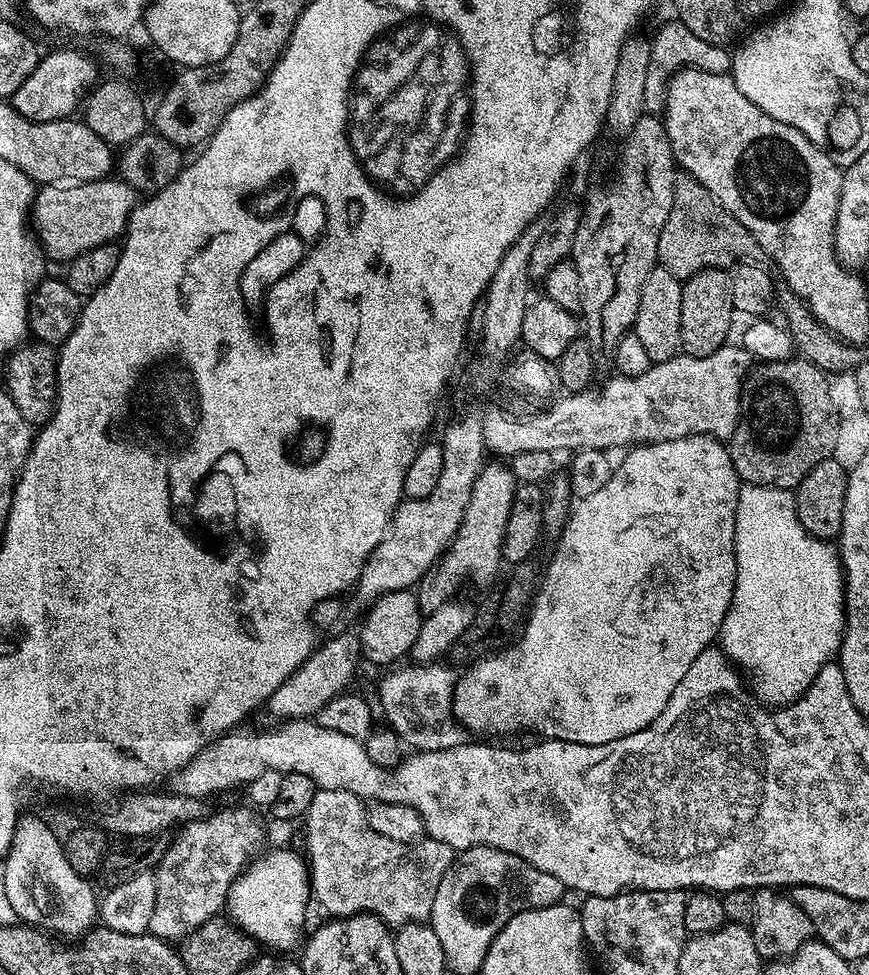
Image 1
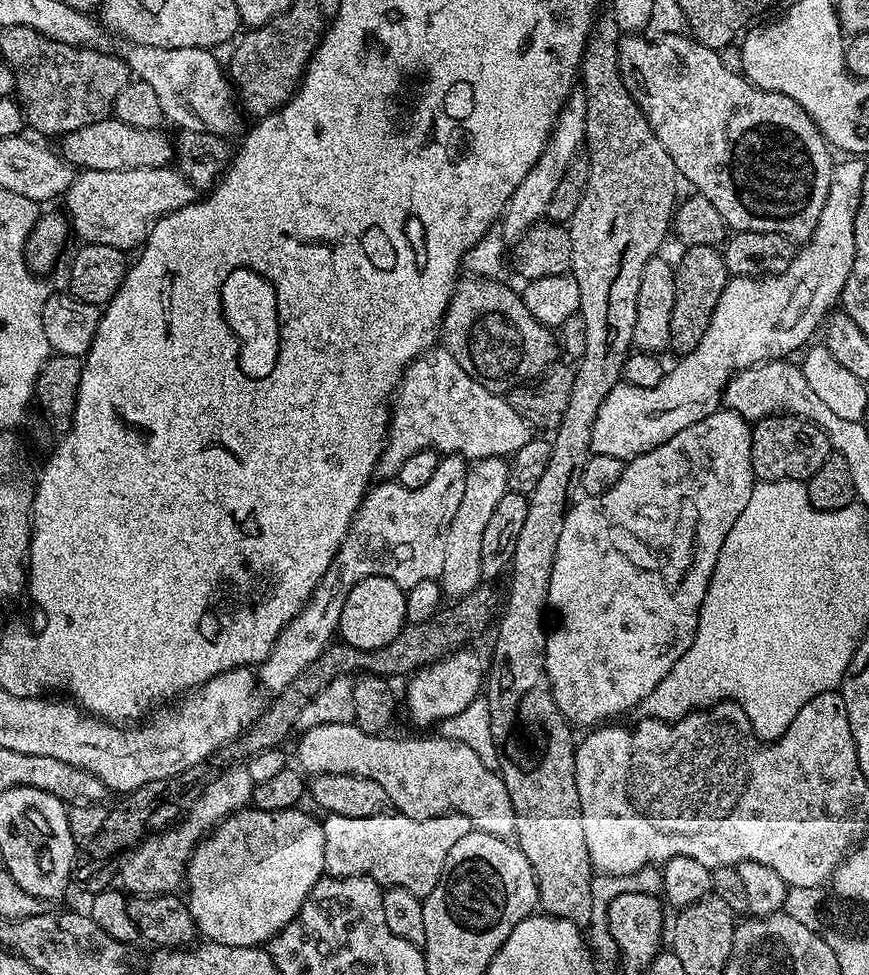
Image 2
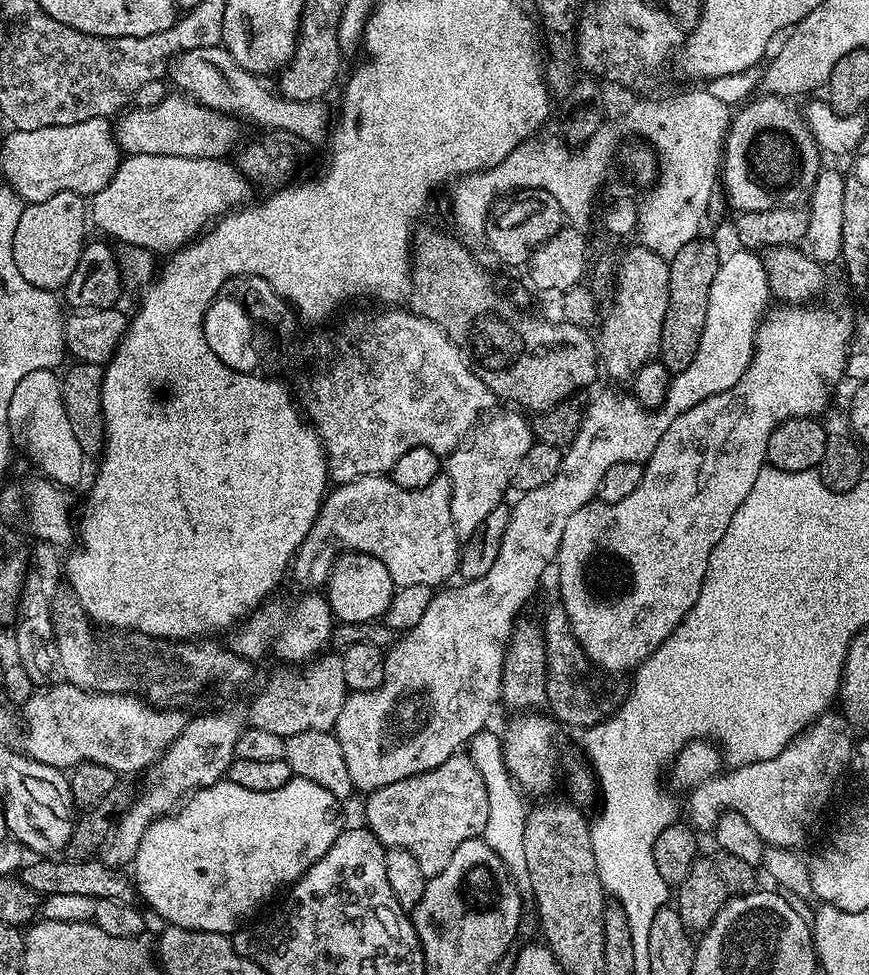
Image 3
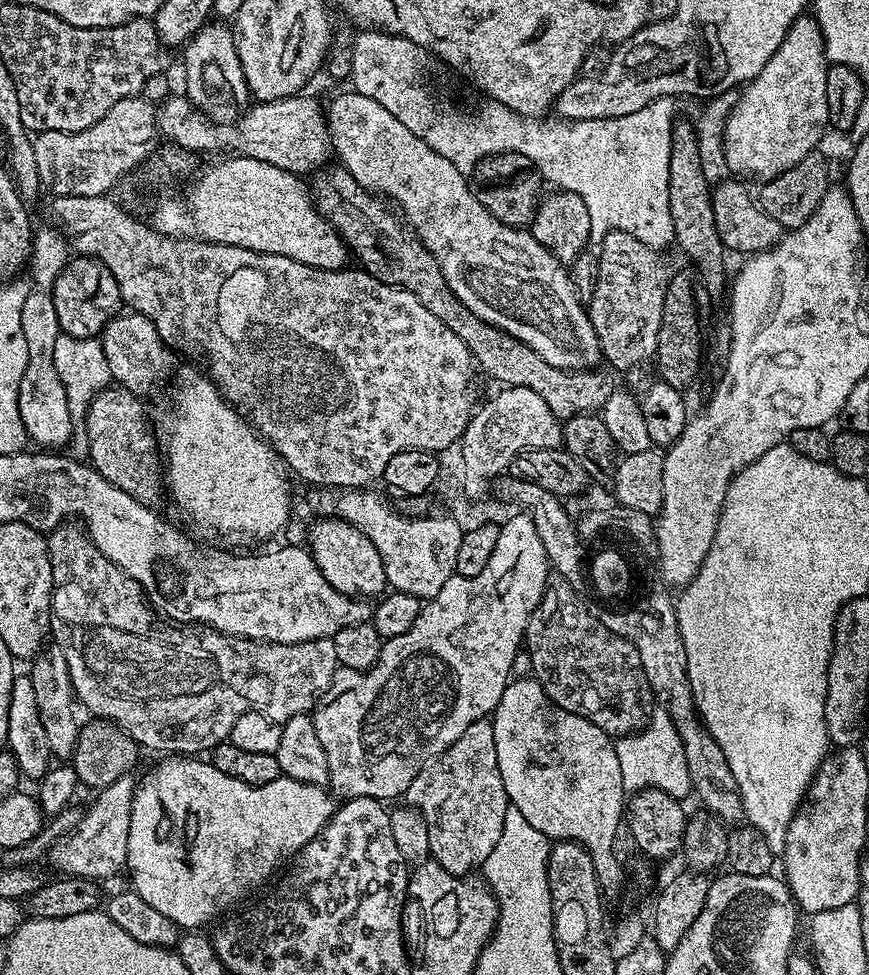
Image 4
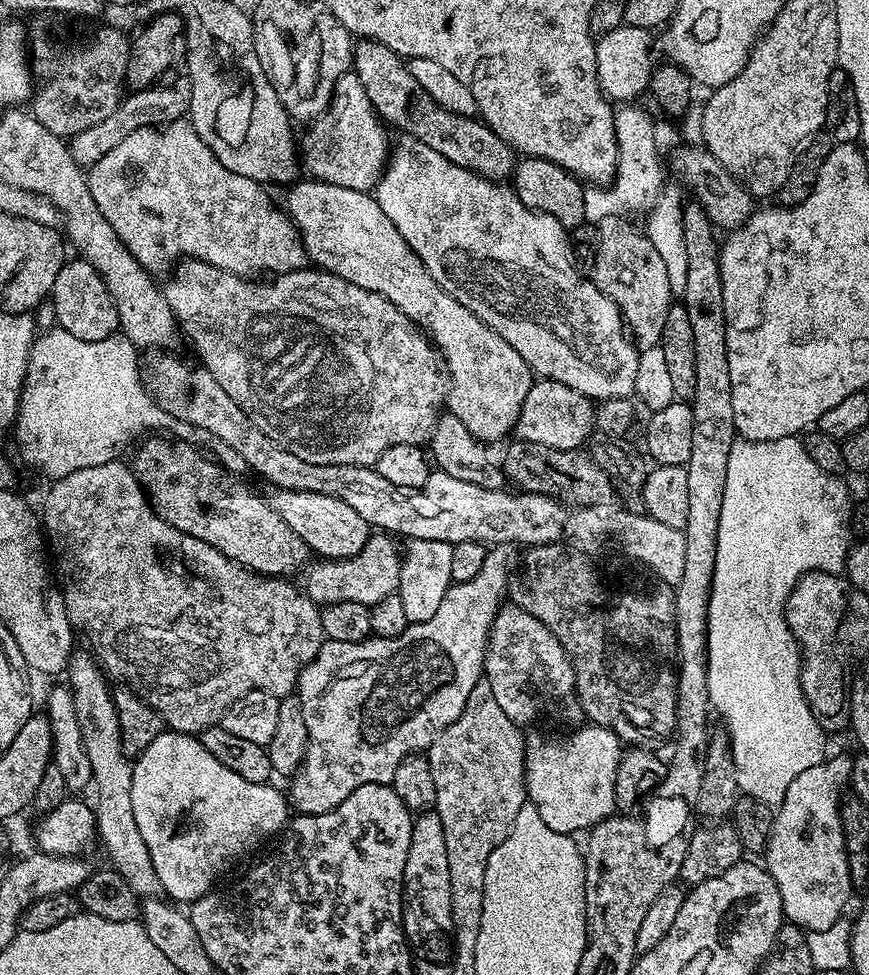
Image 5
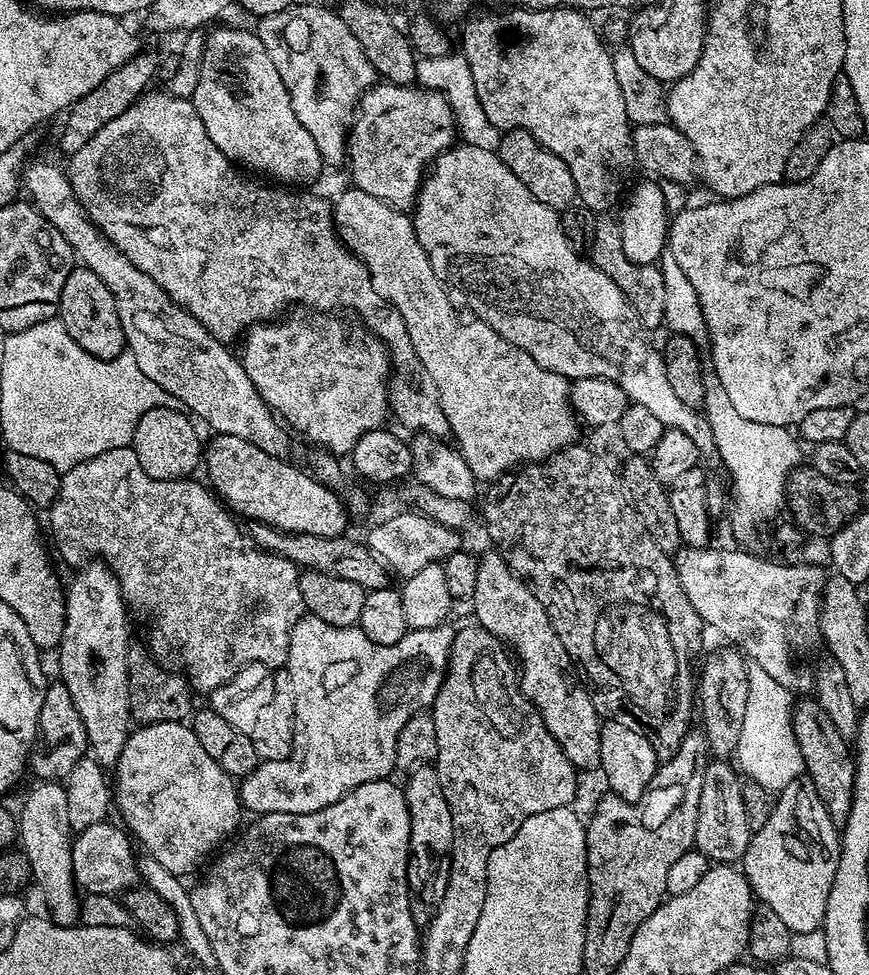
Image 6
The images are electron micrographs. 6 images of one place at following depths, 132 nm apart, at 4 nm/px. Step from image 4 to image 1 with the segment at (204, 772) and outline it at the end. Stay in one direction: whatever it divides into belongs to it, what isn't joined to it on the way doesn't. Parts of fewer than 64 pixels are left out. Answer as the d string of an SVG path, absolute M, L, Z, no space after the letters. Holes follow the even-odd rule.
M284 848L267 852L257 855L230 886L226 916L237 928L252 937L257 945L264 947L265 944L268 948L277 948L280 951L277 953L288 954L291 948L301 947L305 935L308 900L310 904L312 896L310 868L301 853L299 856Z

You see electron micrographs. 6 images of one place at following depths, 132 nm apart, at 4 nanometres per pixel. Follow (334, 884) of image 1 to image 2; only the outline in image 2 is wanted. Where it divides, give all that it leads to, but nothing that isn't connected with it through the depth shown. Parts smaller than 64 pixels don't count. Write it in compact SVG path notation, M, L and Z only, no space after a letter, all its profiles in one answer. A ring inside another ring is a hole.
M385 810L366 818L328 814L322 823L326 834L324 867L327 875L369 876L381 886L405 888L421 898L438 886L450 850L454 850L454 845L474 828L472 821L459 812L426 820L410 818L395 810Z

